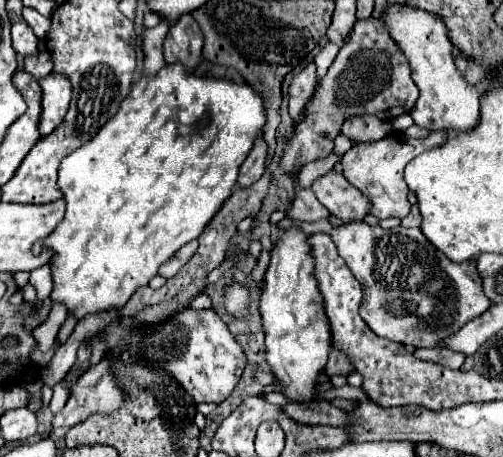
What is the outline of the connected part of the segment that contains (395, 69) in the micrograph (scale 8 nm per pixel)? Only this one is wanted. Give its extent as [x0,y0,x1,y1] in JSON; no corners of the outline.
[280,17,418,175]

